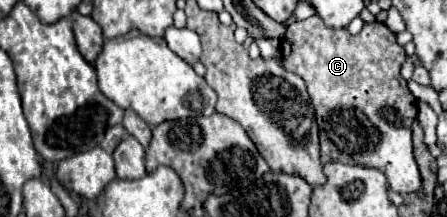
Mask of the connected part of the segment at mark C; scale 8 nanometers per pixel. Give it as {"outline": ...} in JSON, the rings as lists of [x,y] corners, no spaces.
{"outline":[[[318,16],[306,20],[294,20],[286,28],[282,42],[282,64],[288,72],[300,76],[306,82],[312,106],[316,110],[316,122],[320,128],[320,150],[332,160],[344,164],[356,164],[366,168],[378,168],[384,172],[390,188],[398,194],[410,194],[420,190],[420,172],[412,154],[410,126],[418,116],[418,106],[408,90],[406,80],[400,76],[400,68],[406,62],[404,48],[396,42],[396,34],[384,22],[364,24],[362,32],[352,36],[346,28],[330,30]]]}

